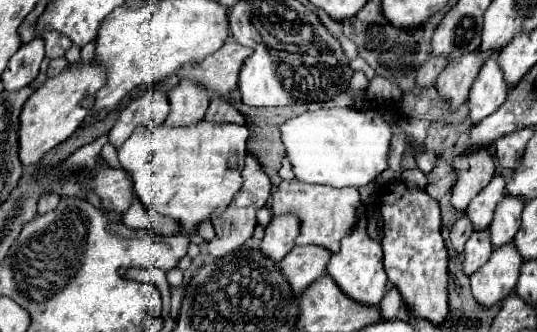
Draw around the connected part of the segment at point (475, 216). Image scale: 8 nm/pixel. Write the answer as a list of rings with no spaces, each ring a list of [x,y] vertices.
[[[495,175],[493,181],[465,209],[473,225],[473,231],[483,231],[489,227],[493,219],[493,211],[503,197],[505,197],[505,179],[501,175]]]

